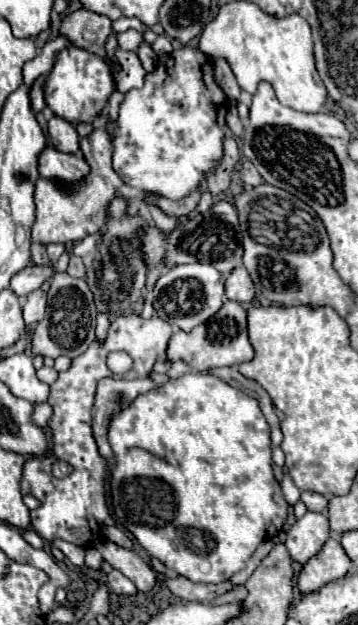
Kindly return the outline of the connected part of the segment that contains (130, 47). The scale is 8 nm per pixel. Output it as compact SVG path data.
M128 29L128 31L124 31L124 33L118 33L118 45L120 45L120 49L124 49L124 51L136 51L142 41L144 41L142 33L138 33L138 31L134 31L134 29Z

